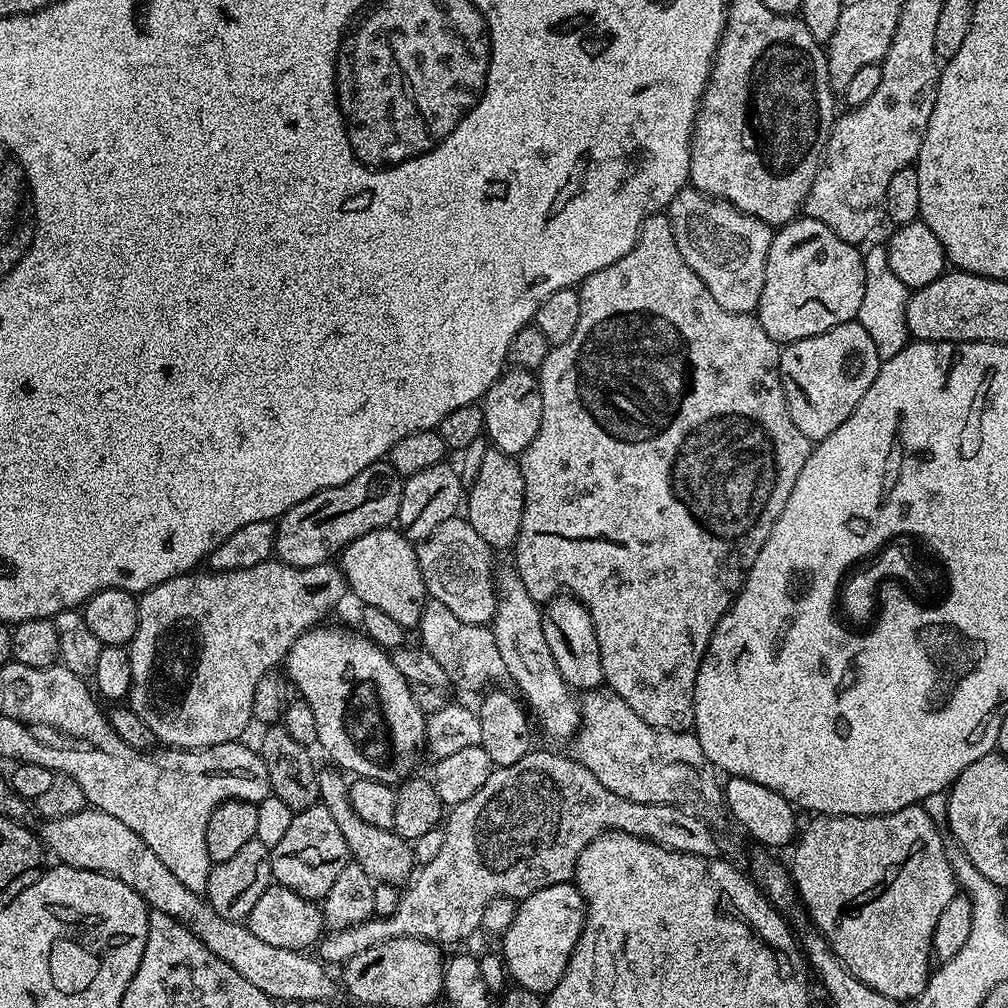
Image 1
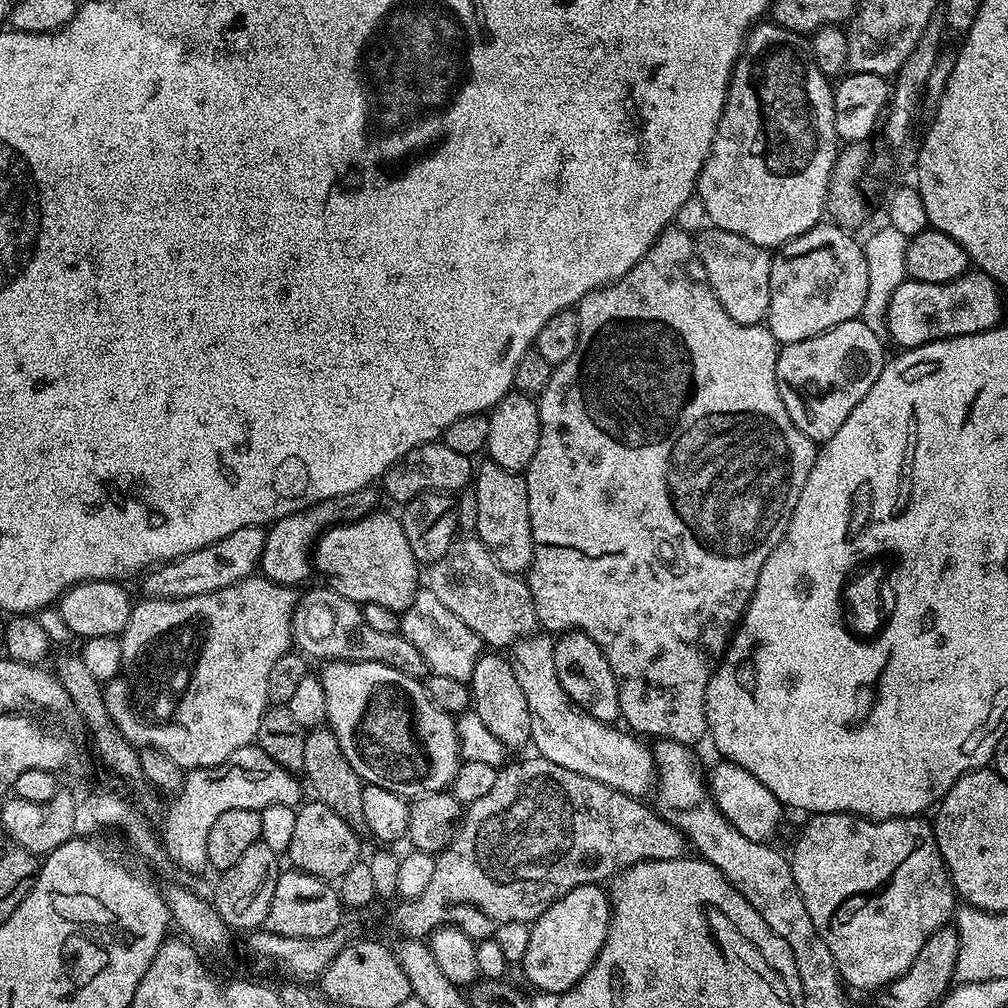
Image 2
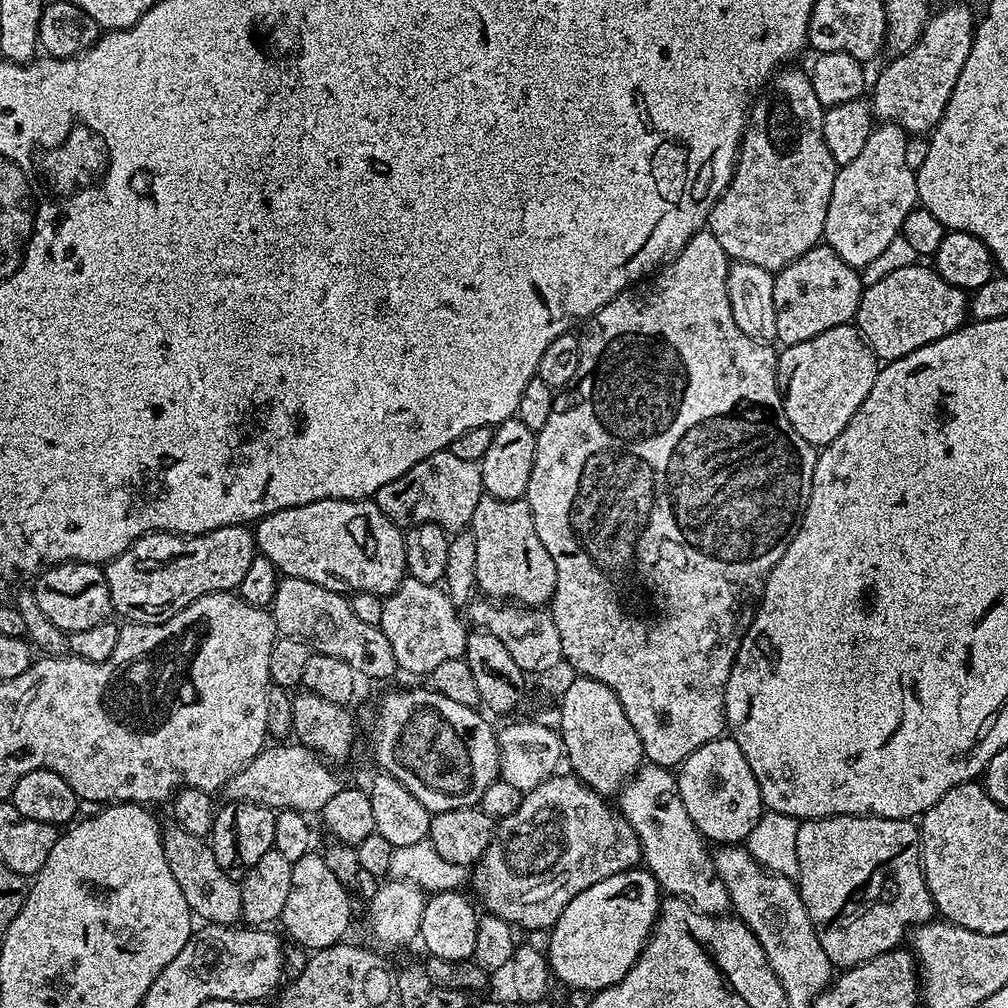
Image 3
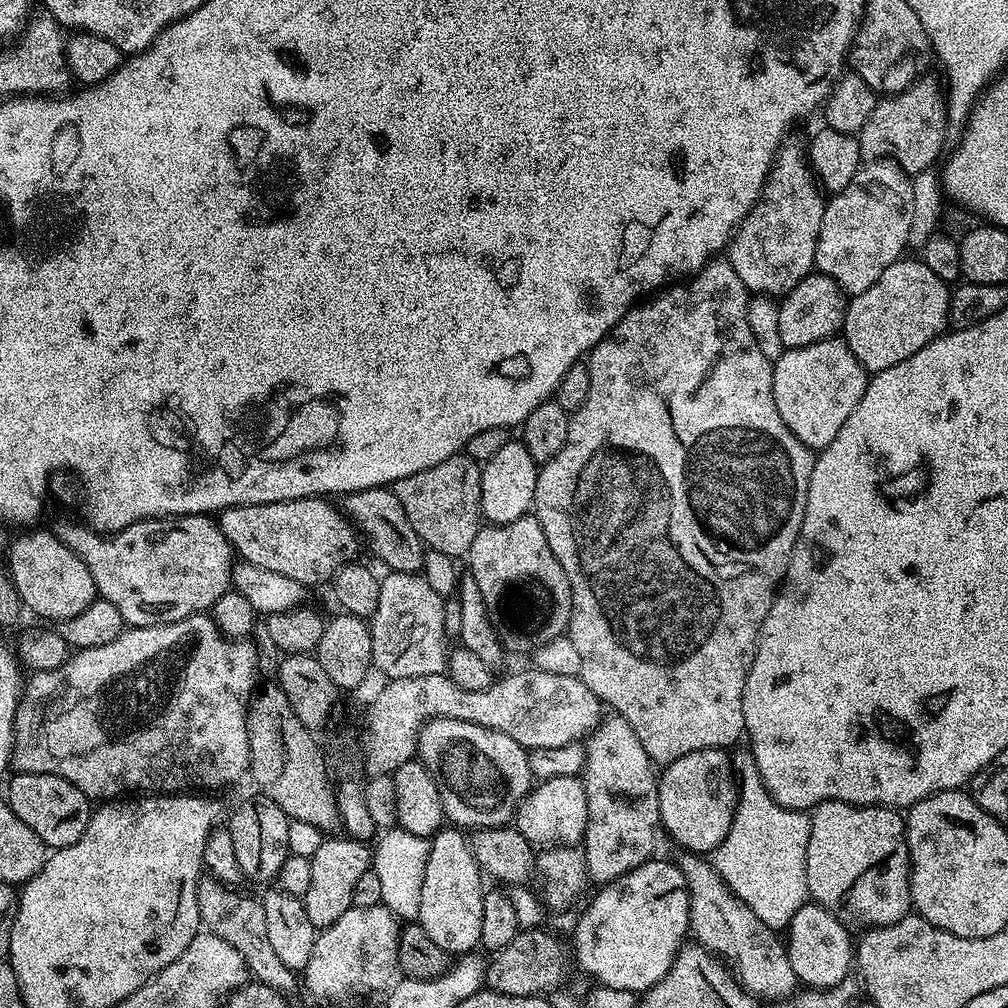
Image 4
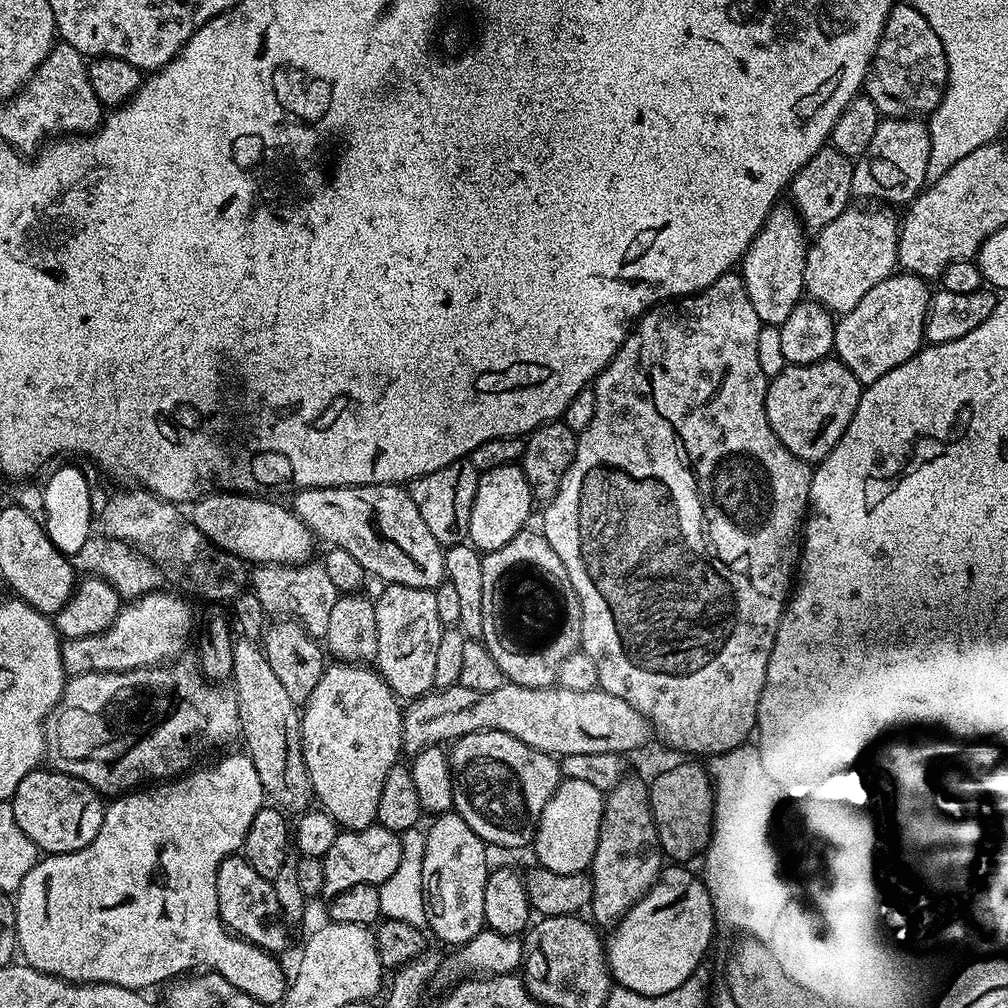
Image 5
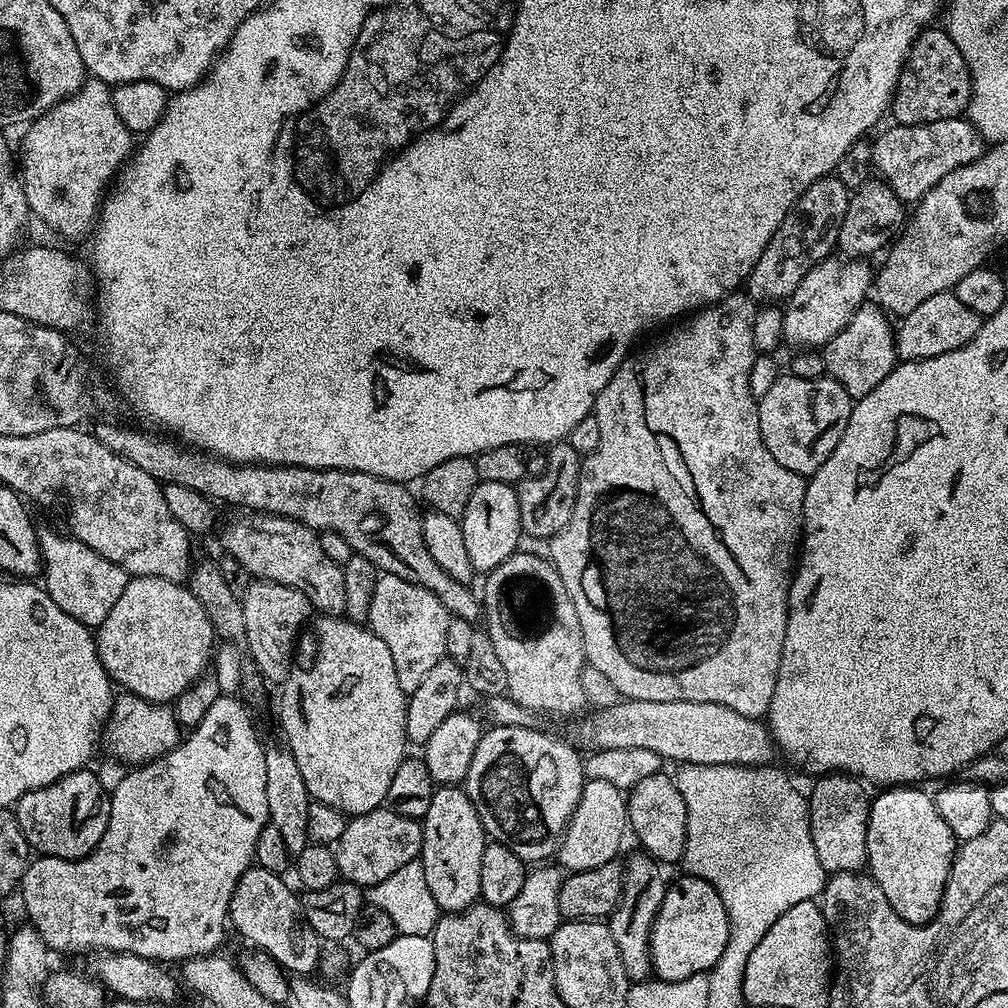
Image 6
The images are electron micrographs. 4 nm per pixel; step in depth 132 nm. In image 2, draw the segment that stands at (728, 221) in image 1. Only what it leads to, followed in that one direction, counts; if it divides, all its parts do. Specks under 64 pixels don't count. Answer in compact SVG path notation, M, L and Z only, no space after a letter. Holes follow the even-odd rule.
M705 227L701 236L695 237L696 251L706 270L708 281L717 294L723 308L743 325L763 323L767 319L770 296L770 270L773 253L767 248L759 248L738 234L730 234L721 228Z

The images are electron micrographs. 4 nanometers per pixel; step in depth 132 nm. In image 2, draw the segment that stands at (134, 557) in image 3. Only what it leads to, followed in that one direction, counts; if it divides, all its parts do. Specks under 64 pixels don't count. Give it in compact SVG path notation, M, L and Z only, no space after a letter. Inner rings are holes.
M246 526L242 530L234 530L234 534L226 534L226 538L202 550L194 550L177 560L155 565L143 577L145 578L143 595L150 600L181 600L198 594L210 594L214 590L222 590L234 582L244 580L259 569L264 534L263 527Z

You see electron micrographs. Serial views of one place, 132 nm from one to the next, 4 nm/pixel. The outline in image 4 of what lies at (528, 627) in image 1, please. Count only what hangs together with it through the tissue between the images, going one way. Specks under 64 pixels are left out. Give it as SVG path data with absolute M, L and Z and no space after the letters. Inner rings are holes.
M684 854L678 867L688 891L688 927L695 943L723 958L730 965L740 985L757 998L769 996L772 1002L792 995L798 981L788 961L788 950L783 939L738 894L726 886L711 863L703 855Z

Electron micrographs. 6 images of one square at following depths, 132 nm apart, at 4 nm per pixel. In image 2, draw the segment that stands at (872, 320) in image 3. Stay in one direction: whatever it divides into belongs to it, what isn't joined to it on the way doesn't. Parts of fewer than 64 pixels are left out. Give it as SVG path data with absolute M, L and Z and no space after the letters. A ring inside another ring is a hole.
M969 270L950 282L918 282L905 278L902 286L894 290L888 313L884 315L887 339L892 339L897 349L907 350L951 336L985 332L1001 323L1000 295L996 281L979 270Z

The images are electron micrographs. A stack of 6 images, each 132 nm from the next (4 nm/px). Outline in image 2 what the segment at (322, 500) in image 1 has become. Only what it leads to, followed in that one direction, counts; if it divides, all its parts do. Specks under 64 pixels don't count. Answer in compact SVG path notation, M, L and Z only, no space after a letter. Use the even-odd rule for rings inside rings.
M372 490L351 492L345 496L339 496L333 500L323 500L312 504L309 508L303 508L301 512L290 514L286 518L277 520L265 531L264 545L262 546L262 558L258 569L259 575L276 584L297 586L308 576L310 572L310 553L314 548L314 541L320 533L337 522L359 520L361 516L373 511L376 496Z

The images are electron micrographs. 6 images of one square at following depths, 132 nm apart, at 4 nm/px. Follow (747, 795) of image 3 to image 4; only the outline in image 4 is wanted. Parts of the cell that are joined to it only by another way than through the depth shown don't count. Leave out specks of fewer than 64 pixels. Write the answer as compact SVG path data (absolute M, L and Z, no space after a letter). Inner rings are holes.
M707 748L706 750L694 750L694 754L686 754L682 758L678 758L674 763L667 765L659 773L658 776L658 806L660 807L660 823L663 831L668 831L678 843L692 854L712 854L715 853L716 847L723 842L726 834L730 830L730 826L734 822L734 814L736 813L736 801L738 799L738 780L734 775L734 760L725 749Z

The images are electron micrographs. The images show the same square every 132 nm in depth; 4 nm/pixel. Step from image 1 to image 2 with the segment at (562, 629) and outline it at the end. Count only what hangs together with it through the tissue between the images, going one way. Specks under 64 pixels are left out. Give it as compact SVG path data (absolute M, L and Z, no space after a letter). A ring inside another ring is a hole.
M568 630L553 643L552 649L558 682L573 704L603 724L611 725L619 721L618 682L614 678L614 670L610 670L610 662L606 662L606 654L598 650L596 643L585 632Z

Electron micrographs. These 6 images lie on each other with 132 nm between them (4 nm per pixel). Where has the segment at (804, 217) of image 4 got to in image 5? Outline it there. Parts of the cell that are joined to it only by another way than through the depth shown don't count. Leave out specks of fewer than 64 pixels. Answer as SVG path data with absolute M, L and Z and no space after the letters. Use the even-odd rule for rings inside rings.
M780 202L773 208L766 218L764 228L754 238L754 242L750 242L746 250L742 261L742 275L746 294L750 294L750 303L754 306L754 314L758 314L761 325L779 326L782 322L786 322L786 318L790 318L790 310L794 310L794 306L798 306L805 295L804 271L810 244L808 240L804 241L804 236L806 237L806 229L801 224L800 217L796 215L795 207L791 203Z

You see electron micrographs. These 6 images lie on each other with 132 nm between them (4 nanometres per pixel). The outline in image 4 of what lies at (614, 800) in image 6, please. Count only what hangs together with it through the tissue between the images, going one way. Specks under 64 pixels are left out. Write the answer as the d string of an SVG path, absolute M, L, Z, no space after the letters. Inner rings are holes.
M575 776L539 781L517 804L514 815L514 827L533 846L544 843L547 845L551 842L562 846L575 845L583 841L587 821L588 807L586 806L584 785Z

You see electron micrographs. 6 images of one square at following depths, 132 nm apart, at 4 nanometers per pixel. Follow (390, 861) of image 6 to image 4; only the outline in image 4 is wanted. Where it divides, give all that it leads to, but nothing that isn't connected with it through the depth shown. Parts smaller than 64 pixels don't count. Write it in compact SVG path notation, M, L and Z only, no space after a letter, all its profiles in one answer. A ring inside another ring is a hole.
M326 838L318 851L310 857L310 888L303 896L306 918L310 918L312 925L317 930L334 926L342 914L352 907L354 886L358 878L372 866L373 849L363 840L343 838Z

